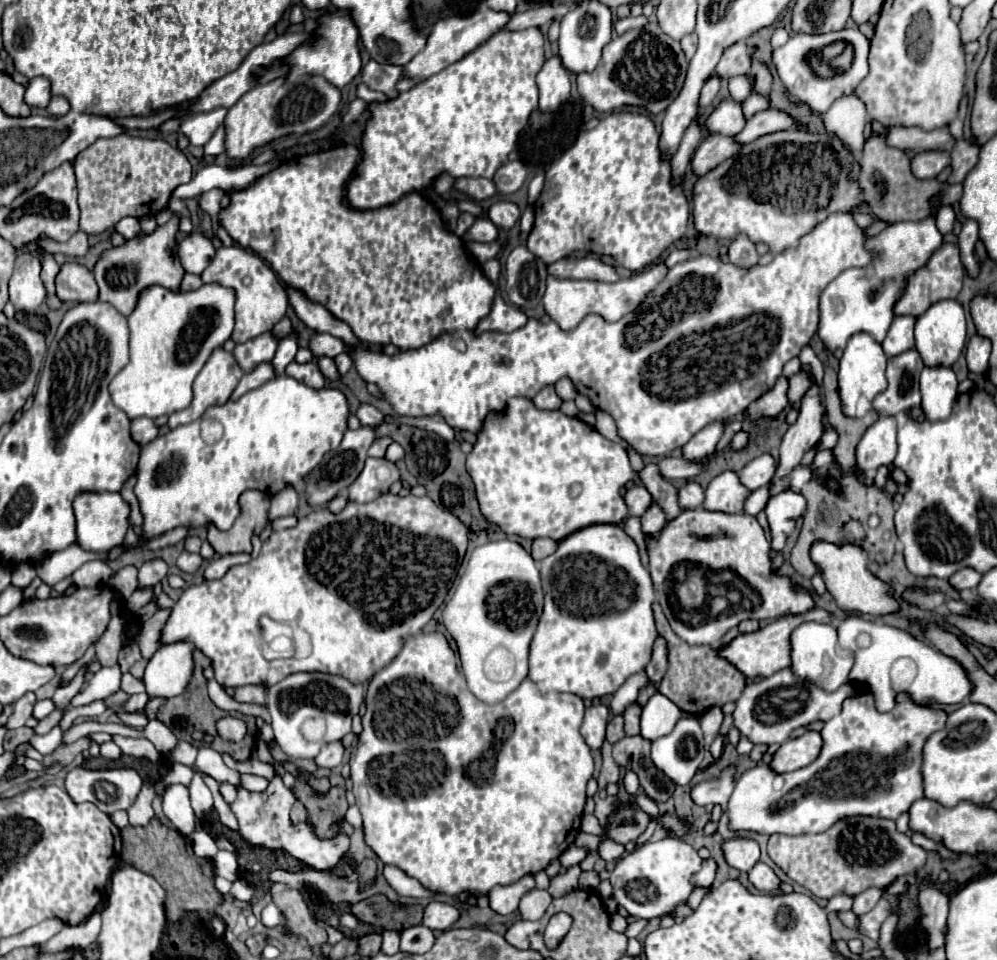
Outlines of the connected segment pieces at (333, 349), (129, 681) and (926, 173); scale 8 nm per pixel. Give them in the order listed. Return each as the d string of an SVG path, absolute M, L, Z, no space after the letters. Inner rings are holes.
M317 334L317 336L311 340L309 348L311 348L311 352L313 352L315 356L327 354L327 356L331 356L331 358L335 358L335 356L341 354L341 352L351 354L351 350L353 350L353 346L345 344L341 338L335 338L335 336L331 336L331 334Z
M123 674L121 676L121 688L127 694L135 694L135 692L143 692L145 690L145 688L141 688L141 682L137 678L133 678L131 674Z
M947 150L917 152L911 158L911 172L915 178L927 180L927 178L935 178L949 164L951 164L951 154Z

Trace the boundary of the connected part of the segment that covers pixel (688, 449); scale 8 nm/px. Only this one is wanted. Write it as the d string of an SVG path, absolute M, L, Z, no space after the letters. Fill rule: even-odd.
M723 420L707 424L699 434L695 434L695 438L691 438L691 442L687 442L687 446L683 446L683 456L691 460L701 460L709 456L715 450L723 432L725 432Z

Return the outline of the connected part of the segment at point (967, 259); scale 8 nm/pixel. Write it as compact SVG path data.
M967 220L959 234L959 250L961 250L961 262L971 278L977 278L981 270L979 260L975 256L977 240L979 240L979 224L975 220Z

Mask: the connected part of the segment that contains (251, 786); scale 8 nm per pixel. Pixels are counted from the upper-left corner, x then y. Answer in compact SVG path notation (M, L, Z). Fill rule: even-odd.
M241 774L241 782L243 782L243 786L247 786L247 790L255 790L255 792L267 788L267 780L265 778L257 778L257 776Z

